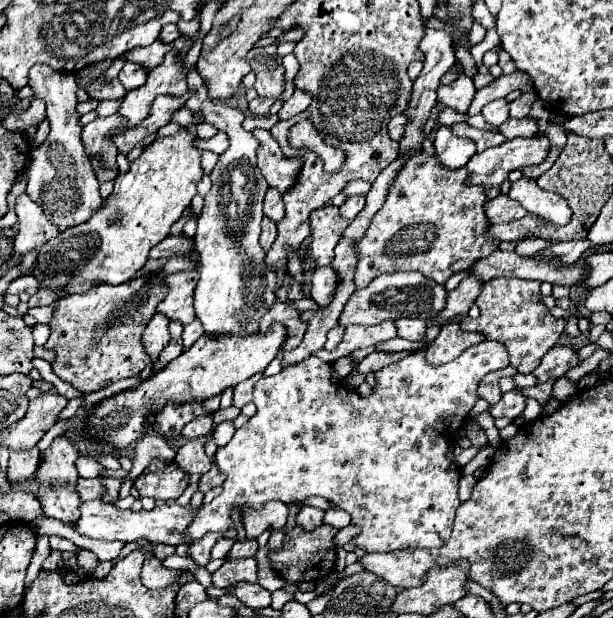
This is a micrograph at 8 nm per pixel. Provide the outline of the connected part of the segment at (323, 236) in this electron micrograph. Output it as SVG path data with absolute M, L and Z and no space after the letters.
M325 206L311 214L311 254L317 266L329 266L333 250L347 228L349 220L341 218L337 206Z

